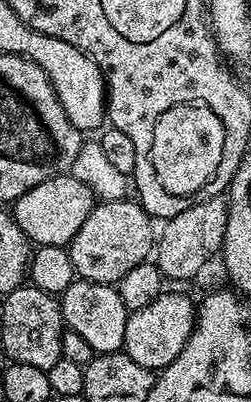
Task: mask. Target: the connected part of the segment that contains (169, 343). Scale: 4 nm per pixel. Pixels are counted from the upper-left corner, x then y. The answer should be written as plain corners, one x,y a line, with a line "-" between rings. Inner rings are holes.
169,291
158,295
156,301
152,301
152,305
144,305
144,309
129,312
126,316
122,342
126,355
132,357
136,365
144,365
155,373
176,361
176,357
180,357
180,349
184,349
188,337
194,331
195,304
190,304
188,296

